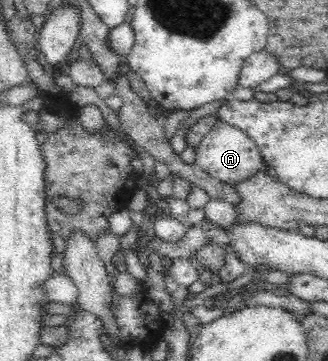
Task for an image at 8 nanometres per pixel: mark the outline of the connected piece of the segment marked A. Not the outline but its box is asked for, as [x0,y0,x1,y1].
[196,122,263,187]

